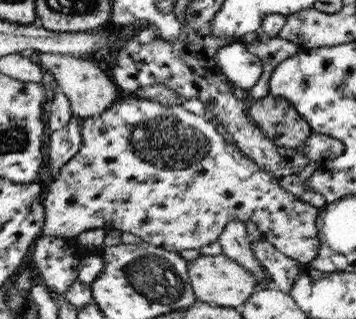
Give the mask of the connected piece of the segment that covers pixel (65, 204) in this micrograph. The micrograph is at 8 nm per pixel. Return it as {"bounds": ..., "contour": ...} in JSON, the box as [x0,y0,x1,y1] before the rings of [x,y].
{"bounds":[44,95,322,267],"contour":[[[133,95],[116,100],[102,115],[83,118],[81,134],[83,144],[78,155],[64,164],[44,199],[47,205],[44,236],[75,238],[91,229],[102,228],[105,232],[120,229],[158,248],[181,252],[214,243],[228,221],[240,219],[245,224],[254,223],[268,243],[303,267],[319,255],[322,247],[318,228],[320,209],[284,189],[272,173],[220,134],[211,119],[190,113],[182,105],[168,107]]]}

